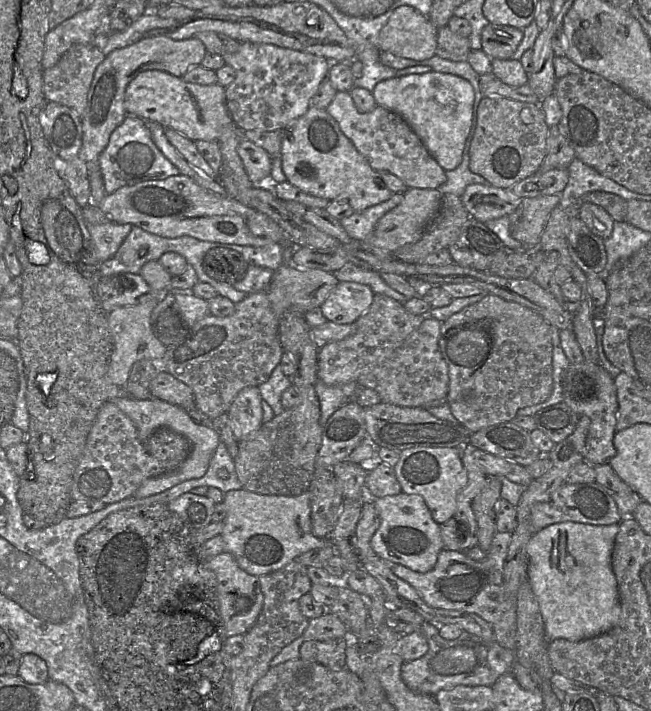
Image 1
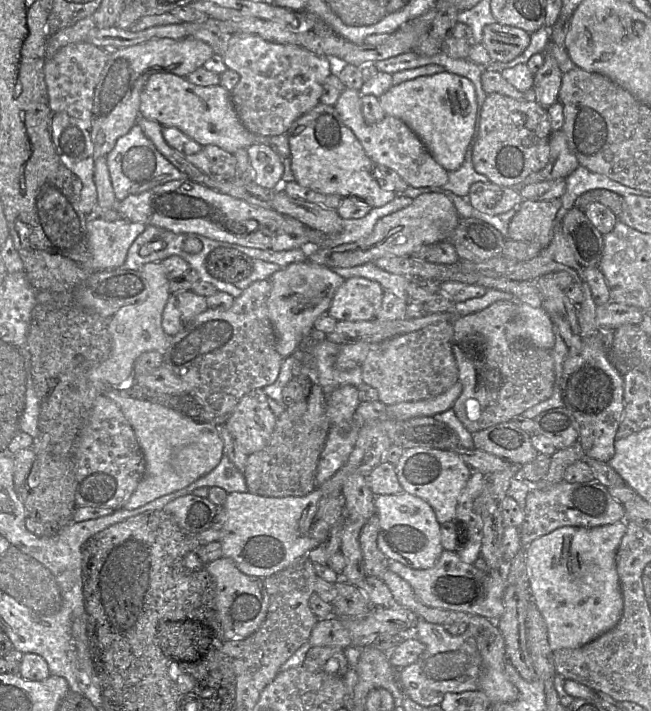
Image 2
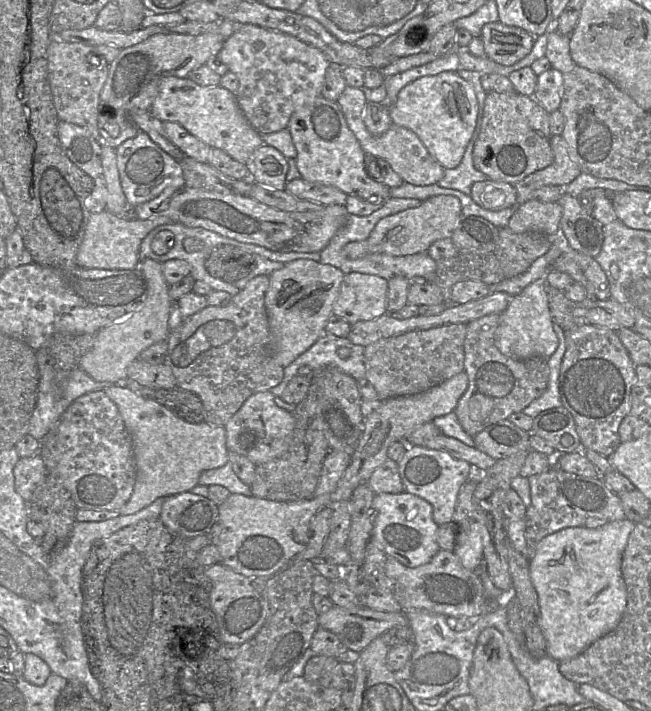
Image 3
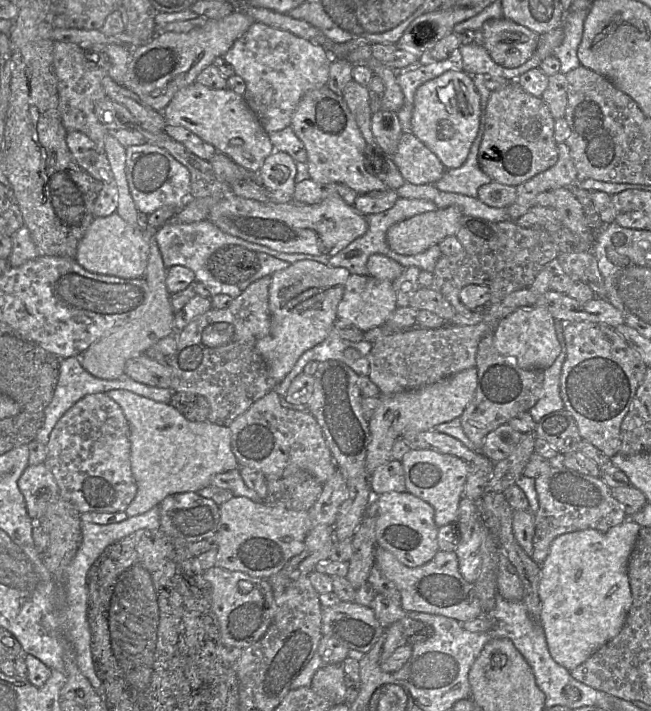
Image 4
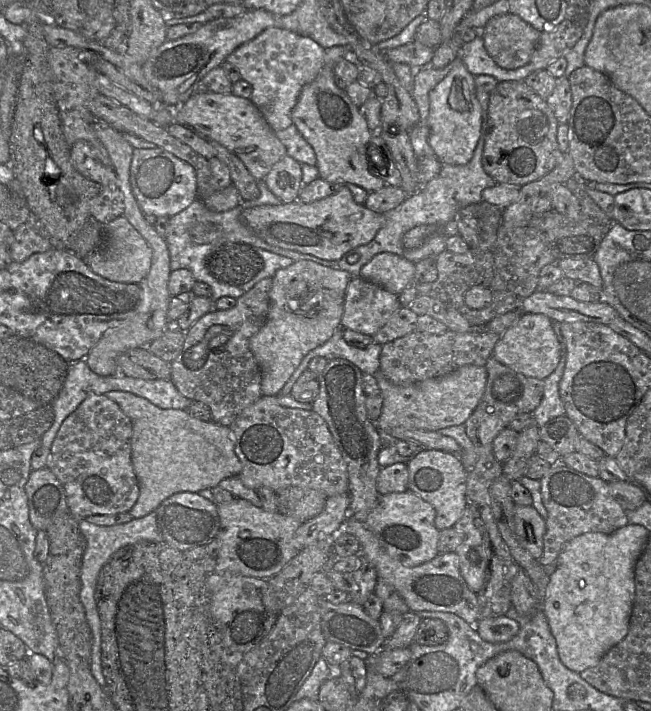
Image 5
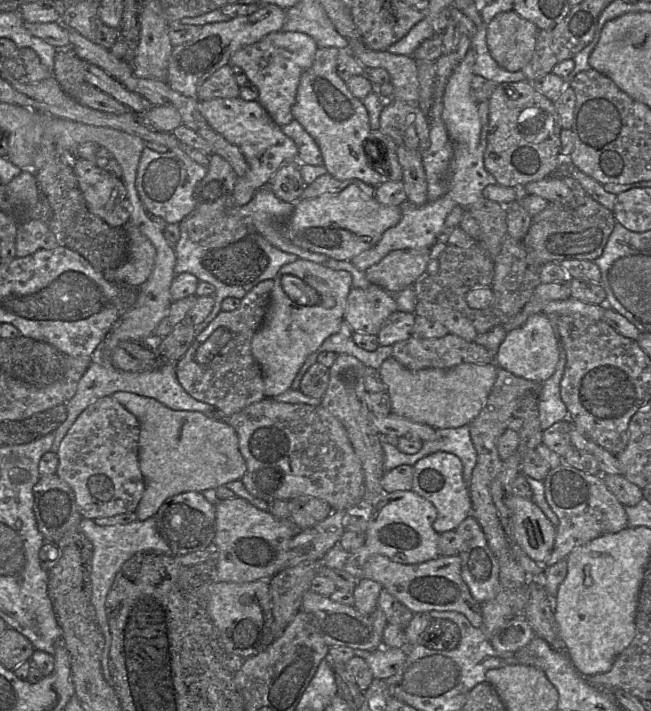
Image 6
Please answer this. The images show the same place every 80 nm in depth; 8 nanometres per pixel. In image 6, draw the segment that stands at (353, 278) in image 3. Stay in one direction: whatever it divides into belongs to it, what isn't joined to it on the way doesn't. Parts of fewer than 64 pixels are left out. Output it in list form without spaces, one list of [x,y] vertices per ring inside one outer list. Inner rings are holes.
[[[373,284],[366,289],[352,287],[344,320],[355,332],[377,336],[388,317],[396,311],[396,301],[384,289]]]

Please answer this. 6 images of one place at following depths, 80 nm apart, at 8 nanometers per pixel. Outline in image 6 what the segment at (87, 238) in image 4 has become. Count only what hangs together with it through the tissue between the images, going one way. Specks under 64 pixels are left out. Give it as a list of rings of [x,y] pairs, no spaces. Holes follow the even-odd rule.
[[[128,223],[123,228],[127,234],[127,256],[119,268],[105,272],[107,281],[138,288],[152,273],[156,250],[137,227]]]

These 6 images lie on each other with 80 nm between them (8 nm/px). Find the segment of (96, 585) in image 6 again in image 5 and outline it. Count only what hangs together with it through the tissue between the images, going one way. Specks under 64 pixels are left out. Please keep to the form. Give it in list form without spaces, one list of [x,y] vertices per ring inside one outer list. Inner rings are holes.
[[[155,511],[142,518],[132,519],[126,523],[116,524],[113,526],[97,526],[89,523],[85,519],[79,519],[78,527],[86,541],[86,549],[83,555],[81,567],[80,600],[84,606],[86,619],[93,638],[91,650],[91,672],[97,683],[105,689],[106,681],[101,667],[101,622],[95,600],[95,589],[99,573],[111,556],[120,548],[138,541],[162,542],[163,538],[157,525]]]

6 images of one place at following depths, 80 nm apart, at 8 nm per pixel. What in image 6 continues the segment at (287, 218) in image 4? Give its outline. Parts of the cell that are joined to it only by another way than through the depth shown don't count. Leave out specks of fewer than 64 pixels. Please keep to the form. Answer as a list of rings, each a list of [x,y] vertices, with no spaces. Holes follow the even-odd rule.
[[[356,185],[338,194],[298,200],[289,221],[289,239],[300,248],[326,255],[339,261],[351,261],[361,252],[374,247],[384,232],[396,226],[402,217],[399,206],[387,206],[374,198],[364,200]]]

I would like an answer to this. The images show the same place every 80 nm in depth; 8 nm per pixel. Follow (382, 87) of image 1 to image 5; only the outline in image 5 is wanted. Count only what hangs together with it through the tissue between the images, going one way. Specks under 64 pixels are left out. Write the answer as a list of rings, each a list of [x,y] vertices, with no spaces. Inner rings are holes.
[[[463,63],[453,67],[430,92],[428,142],[442,164],[464,165],[473,156],[481,129],[481,106],[475,92],[475,76]]]

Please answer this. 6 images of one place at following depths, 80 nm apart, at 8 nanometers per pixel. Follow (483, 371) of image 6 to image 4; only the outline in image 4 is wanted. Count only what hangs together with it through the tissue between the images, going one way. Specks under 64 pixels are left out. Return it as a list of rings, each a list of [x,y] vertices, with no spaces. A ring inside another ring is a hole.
[[[471,367],[438,382],[391,395],[380,395],[381,404],[368,420],[371,441],[366,456],[366,470],[372,474],[378,467],[392,458],[392,447],[398,438],[407,432],[434,430],[441,423],[460,418],[472,400],[477,388],[477,369]]]

